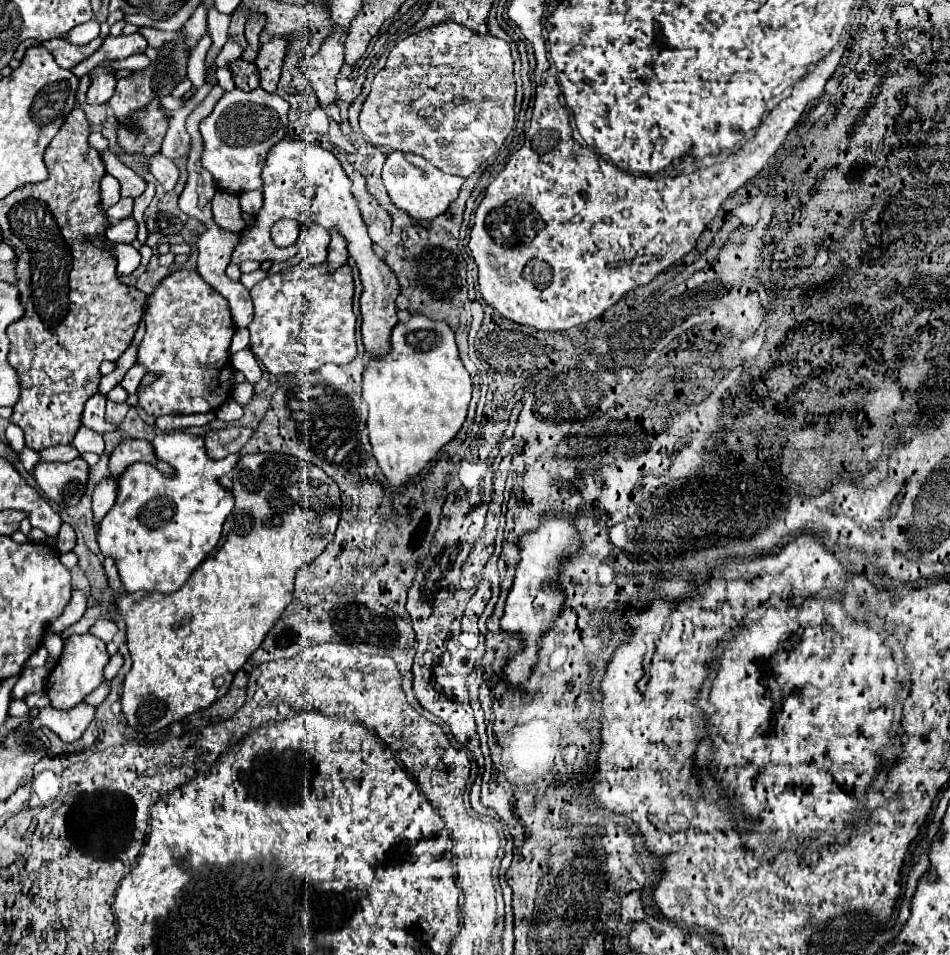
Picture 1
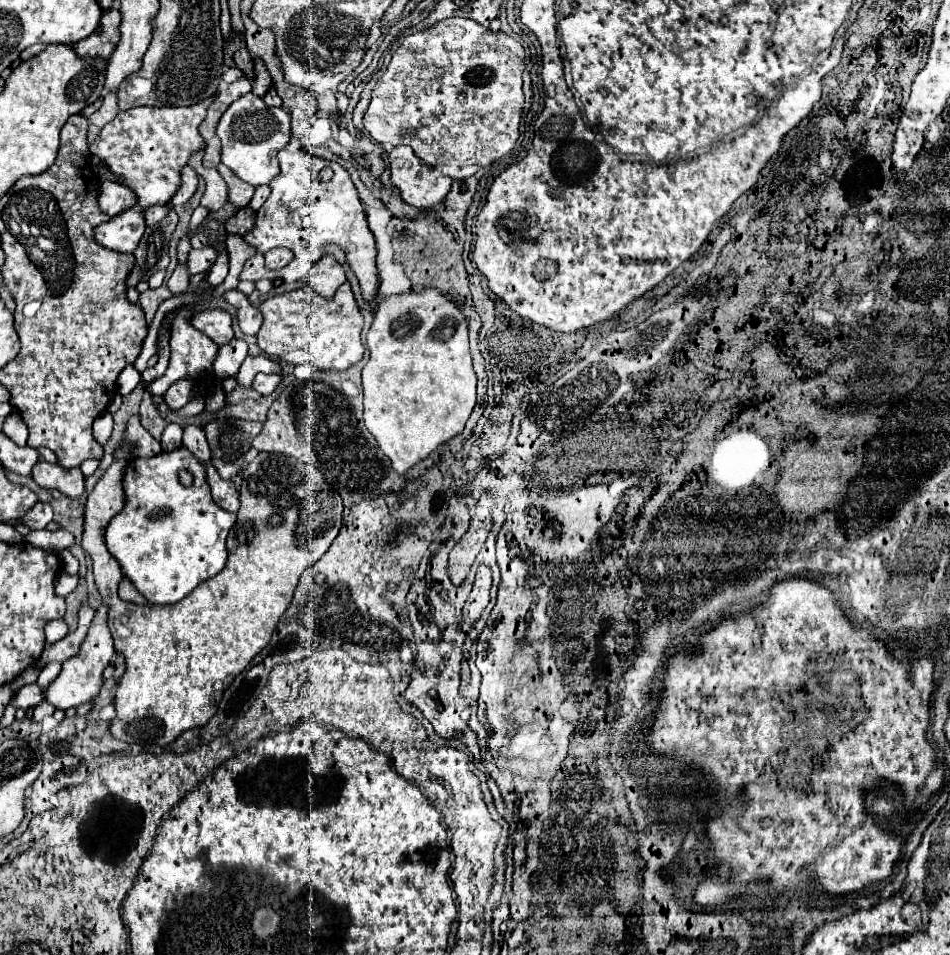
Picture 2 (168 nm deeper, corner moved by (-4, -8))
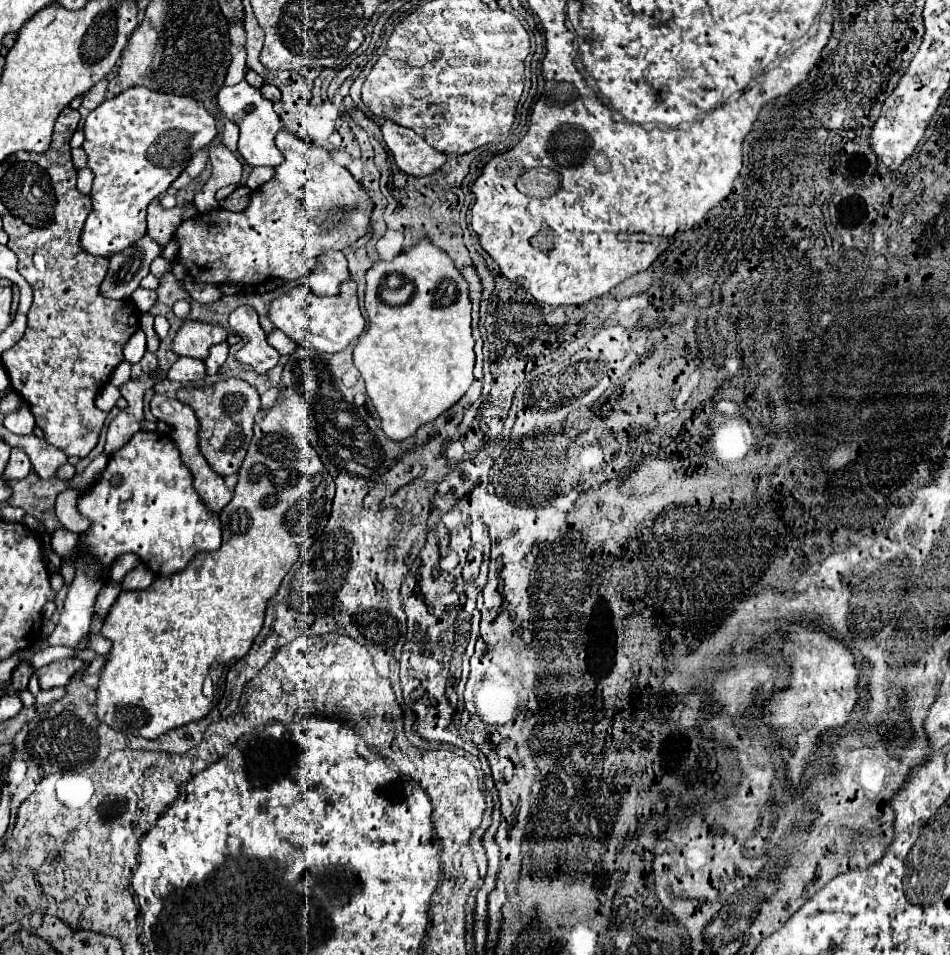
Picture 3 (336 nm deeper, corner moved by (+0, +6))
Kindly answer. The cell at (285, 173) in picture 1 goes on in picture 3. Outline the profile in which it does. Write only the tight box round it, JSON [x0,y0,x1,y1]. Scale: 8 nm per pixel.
[177,131,373,285]

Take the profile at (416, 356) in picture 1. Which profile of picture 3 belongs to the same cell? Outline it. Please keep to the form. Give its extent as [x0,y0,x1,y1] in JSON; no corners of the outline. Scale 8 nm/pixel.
[353,239,475,441]

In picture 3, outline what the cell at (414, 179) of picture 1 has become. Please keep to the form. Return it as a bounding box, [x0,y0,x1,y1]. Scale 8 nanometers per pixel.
[381,121,447,177]

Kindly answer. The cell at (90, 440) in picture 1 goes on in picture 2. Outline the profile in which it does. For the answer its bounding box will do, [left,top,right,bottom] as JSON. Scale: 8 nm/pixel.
[93,413,113,445]

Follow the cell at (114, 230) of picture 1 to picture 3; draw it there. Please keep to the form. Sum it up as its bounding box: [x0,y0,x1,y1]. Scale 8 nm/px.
[81,87,217,257]

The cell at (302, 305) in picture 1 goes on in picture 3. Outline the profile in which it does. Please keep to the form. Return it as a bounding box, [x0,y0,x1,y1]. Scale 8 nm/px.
[269,279,365,353]

